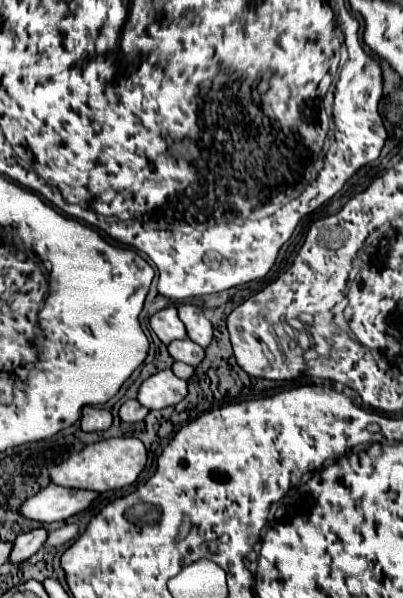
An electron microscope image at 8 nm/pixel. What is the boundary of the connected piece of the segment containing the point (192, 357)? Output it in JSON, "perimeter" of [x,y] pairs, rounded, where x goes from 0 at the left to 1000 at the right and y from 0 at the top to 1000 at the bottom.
{"perimeter":[[[469,565],[424,572],[414,579],[414,585],[429,602],[444,602],[444,605],[459,605],[474,612],[489,612],[489,605],[499,605],[499,599],[509,595],[509,585],[499,579],[489,579],[484,572],[469,572]]]}

